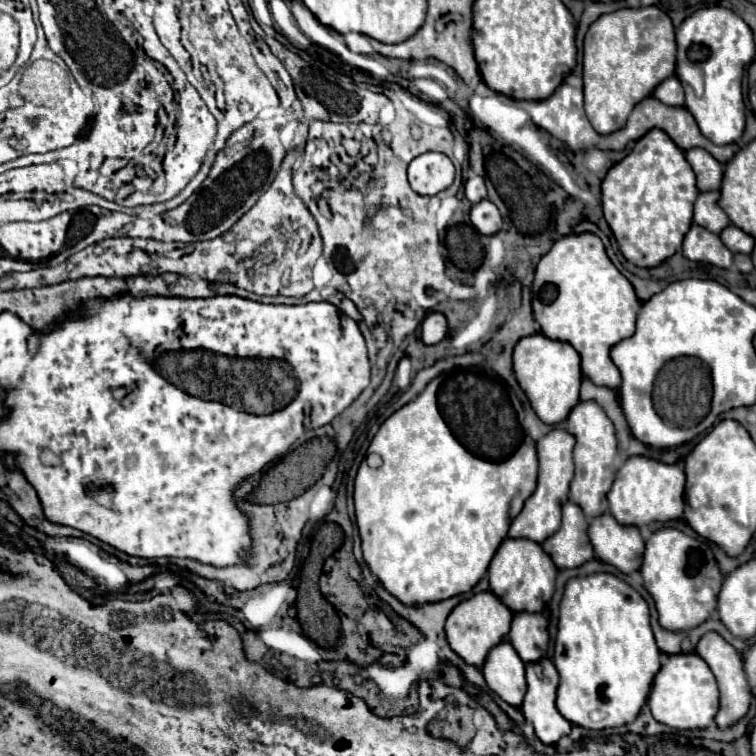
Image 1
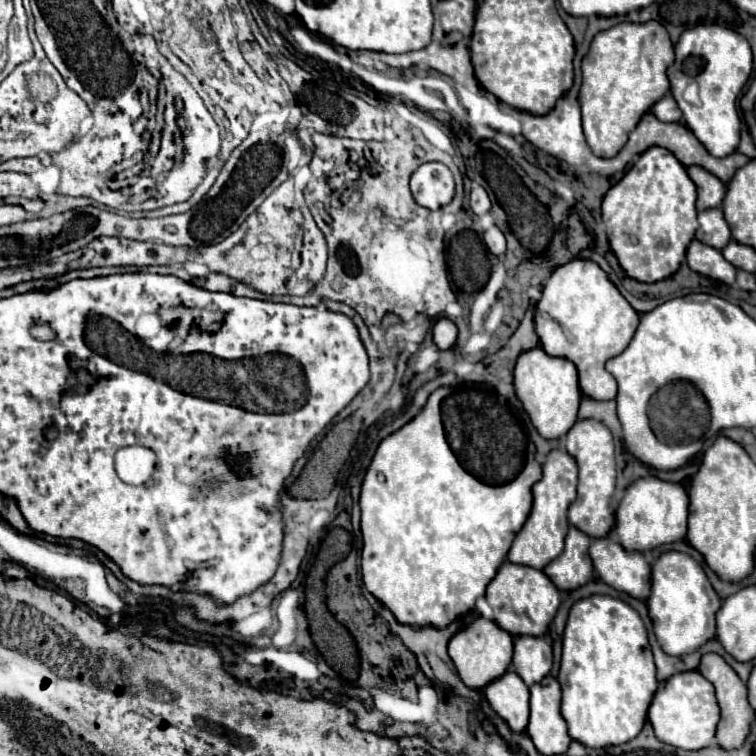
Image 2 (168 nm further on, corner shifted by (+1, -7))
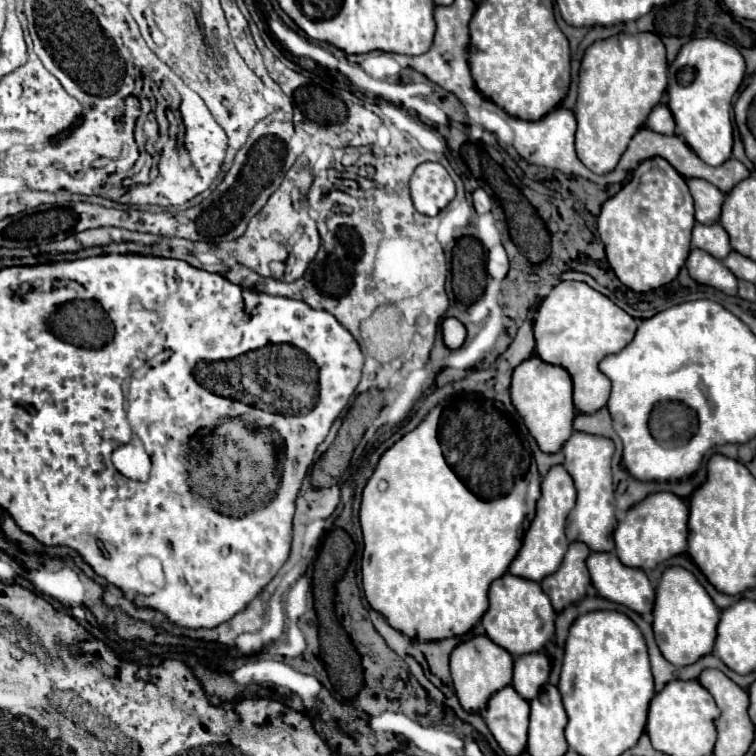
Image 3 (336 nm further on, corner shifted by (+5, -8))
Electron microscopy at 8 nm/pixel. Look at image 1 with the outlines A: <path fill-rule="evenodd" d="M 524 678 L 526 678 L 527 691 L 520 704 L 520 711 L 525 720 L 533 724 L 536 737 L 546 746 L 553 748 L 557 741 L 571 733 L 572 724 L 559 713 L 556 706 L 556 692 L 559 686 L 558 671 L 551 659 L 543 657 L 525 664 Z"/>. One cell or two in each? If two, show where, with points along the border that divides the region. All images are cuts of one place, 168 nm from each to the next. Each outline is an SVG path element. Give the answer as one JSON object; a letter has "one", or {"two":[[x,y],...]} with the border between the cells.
{"A":"one"}

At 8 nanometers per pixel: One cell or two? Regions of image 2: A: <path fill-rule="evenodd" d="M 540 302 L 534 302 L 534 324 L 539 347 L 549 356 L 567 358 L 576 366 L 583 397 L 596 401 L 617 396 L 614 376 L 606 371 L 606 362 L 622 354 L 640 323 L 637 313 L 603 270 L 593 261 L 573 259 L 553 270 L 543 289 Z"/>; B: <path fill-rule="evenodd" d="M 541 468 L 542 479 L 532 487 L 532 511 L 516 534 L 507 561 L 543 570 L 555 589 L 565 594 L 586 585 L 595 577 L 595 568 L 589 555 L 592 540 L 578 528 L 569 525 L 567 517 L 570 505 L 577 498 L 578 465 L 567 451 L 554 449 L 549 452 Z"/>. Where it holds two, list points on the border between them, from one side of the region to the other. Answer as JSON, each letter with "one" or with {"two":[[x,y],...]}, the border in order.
{"A":"one","B":{"two":[[569,525],[561,552],[543,568],[543,571]]}}

